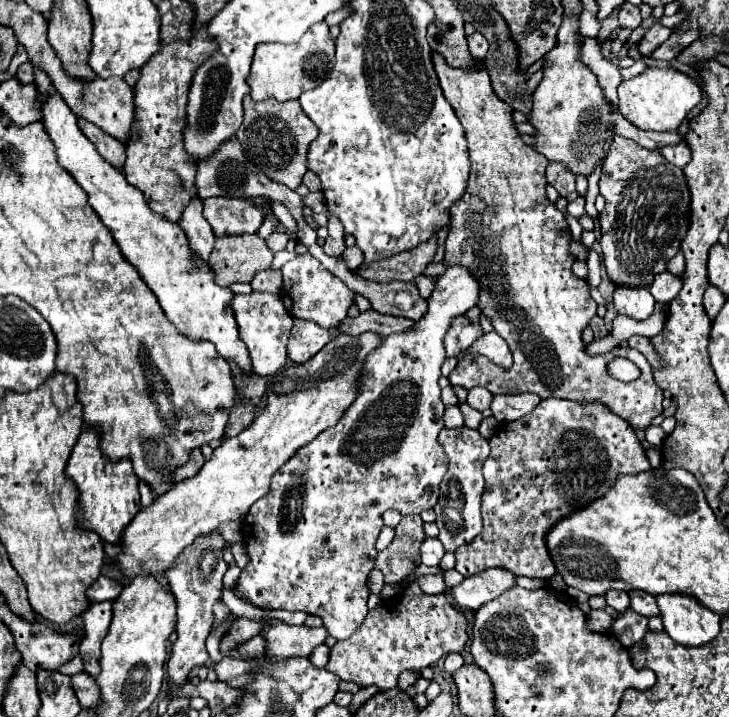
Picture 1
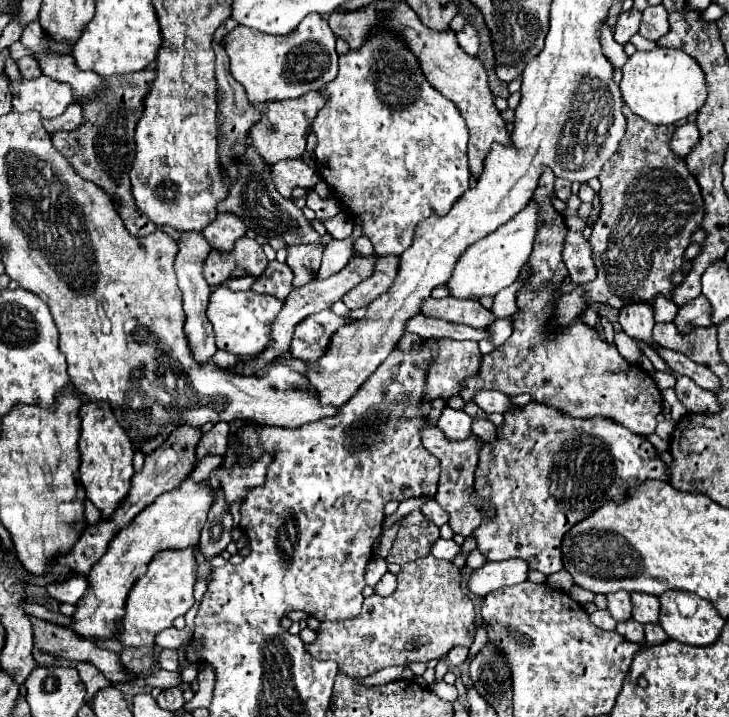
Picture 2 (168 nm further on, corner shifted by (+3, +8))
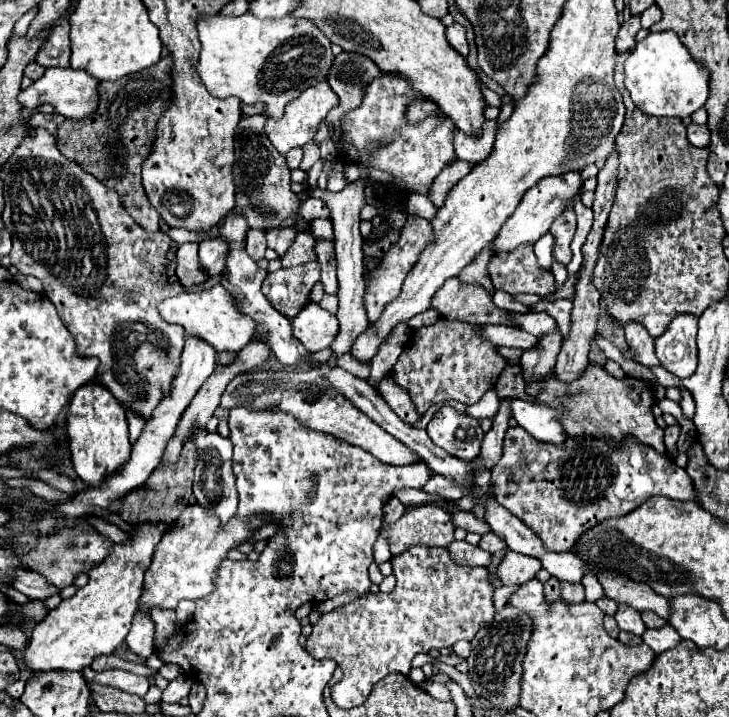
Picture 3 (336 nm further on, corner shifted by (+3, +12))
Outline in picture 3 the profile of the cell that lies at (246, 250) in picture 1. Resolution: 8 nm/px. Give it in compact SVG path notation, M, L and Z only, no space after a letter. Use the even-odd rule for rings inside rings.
M189 242L177 250L177 276L183 286L195 286L207 280L207 274L199 266L197 244Z

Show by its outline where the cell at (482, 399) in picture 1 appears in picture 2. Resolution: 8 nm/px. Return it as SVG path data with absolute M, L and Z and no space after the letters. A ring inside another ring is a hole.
M479 390L473 396L473 402L483 410L483 412L499 412L505 414L507 410L513 408L509 398L503 392L489 392L489 390Z

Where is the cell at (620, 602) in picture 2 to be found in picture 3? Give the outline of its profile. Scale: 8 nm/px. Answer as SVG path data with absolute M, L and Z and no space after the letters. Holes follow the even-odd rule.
M619 604L615 620L617 620L617 624L619 624L621 630L637 634L637 636L643 636L643 632L647 630L645 624L643 624L643 620L641 620L641 614L635 612L633 608L627 608L625 604Z

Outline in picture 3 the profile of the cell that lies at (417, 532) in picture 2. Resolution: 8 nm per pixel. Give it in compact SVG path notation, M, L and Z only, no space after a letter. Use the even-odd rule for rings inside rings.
M419 506L405 512L397 522L385 526L391 554L409 546L449 546L455 540L455 524L449 512L437 506Z

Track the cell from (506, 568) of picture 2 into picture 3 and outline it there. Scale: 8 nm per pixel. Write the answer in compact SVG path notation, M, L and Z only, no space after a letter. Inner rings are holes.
M507 552L507 556L497 568L497 576L503 580L503 584L525 584L527 580L533 580L539 570L539 560L517 552Z

